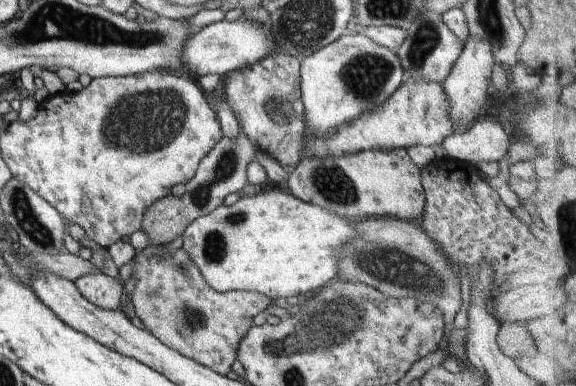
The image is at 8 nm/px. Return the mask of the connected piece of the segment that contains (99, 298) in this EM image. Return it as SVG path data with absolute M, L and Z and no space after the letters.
M93 273L74 281L79 292L95 306L102 309L119 309L124 281L119 277L110 277L105 273Z

